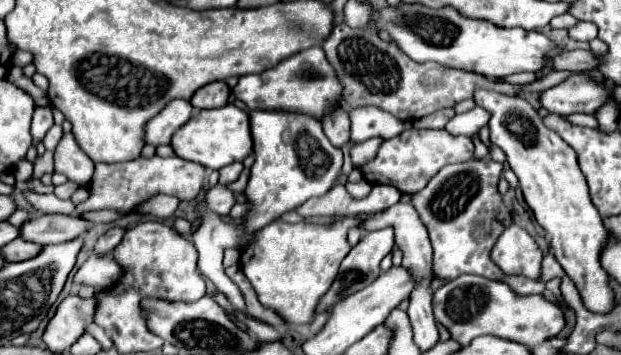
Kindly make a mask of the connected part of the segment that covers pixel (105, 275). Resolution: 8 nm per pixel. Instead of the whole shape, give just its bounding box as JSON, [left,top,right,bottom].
[72,255,122,293]

